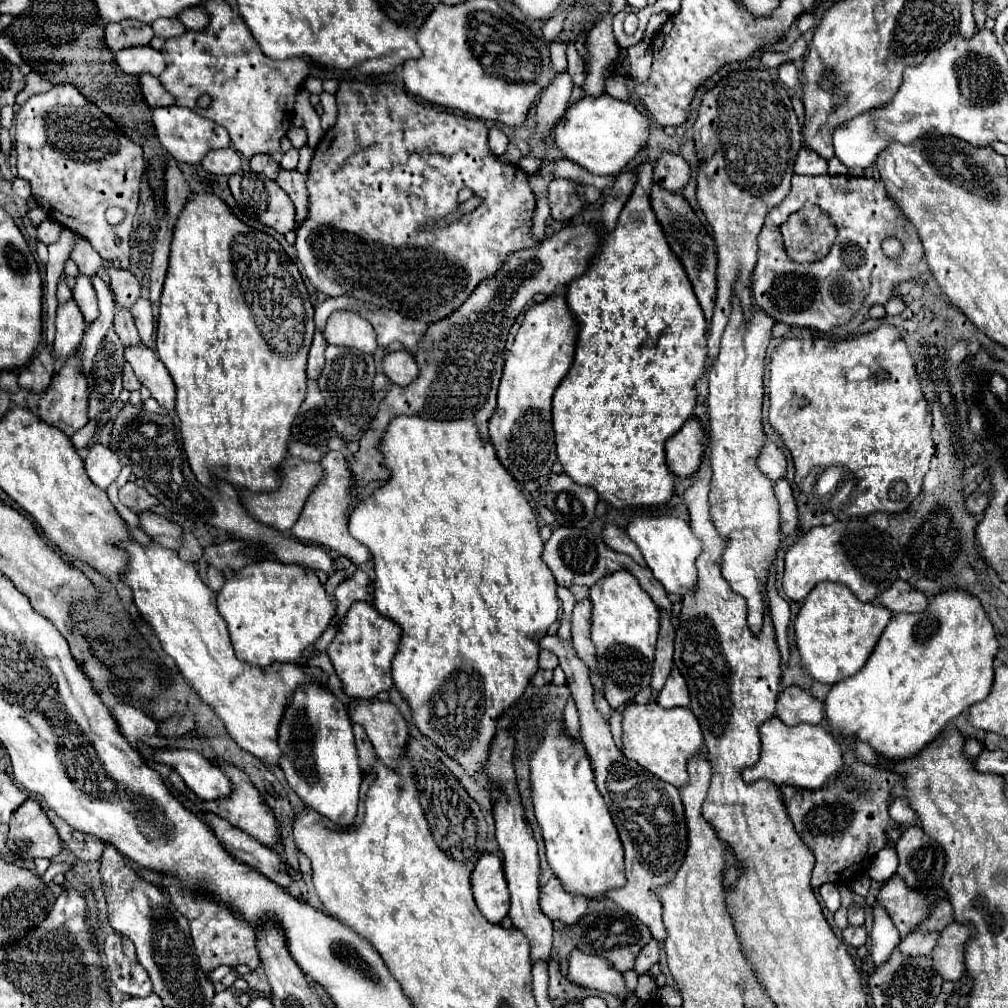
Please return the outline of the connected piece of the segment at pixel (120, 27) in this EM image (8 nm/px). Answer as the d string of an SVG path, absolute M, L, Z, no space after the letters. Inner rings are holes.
M123 20L105 26L105 46L109 50L121 50L129 46L149 44L153 38L153 30L149 24L137 20Z

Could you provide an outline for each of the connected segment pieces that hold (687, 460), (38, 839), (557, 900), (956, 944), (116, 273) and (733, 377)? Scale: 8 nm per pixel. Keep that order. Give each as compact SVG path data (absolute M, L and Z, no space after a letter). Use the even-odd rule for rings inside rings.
M689 418L683 428L673 434L667 444L667 466L675 476L687 478L695 474L705 452L705 432L697 418Z
M25 800L11 816L7 848L17 860L53 858L63 846L39 802Z
M553 878L541 888L539 904L541 904L541 912L547 914L551 920L575 924L587 912L589 900L585 896L567 892L561 880Z
M957 922L941 930L937 944L931 952L933 966L943 980L957 982L965 972L965 942L973 936L971 926L959 926Z
M99 260L97 268L105 268L109 278L111 278L111 288L115 294L115 302L119 304L119 308L131 308L133 302L139 298L141 286L137 282L137 278L129 272L129 270L117 270L111 266L109 260Z
M733 300L733 312L721 338L721 350L709 370L709 422L711 422L711 518L725 540L721 572L729 586L747 600L747 622L759 634L765 610L765 580L769 562L777 554L779 506L775 502L771 480L757 468L757 456L765 442L761 426L763 406L763 360L771 342L773 318L753 310L751 322L743 322L739 302Z

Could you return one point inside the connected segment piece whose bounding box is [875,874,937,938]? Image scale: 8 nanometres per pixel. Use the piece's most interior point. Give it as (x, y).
(906, 908)

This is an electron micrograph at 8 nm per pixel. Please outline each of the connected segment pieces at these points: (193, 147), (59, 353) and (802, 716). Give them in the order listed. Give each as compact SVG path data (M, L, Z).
M163 106L163 108L155 108L153 110L153 126L157 132L157 138L161 142L161 146L177 160L177 162L187 162L187 164L199 164L203 160L203 156L209 150L215 148L229 148L229 136L227 130L223 126L219 126L217 122L211 122L207 118L201 118L199 114L195 114L193 110L187 110L183 106Z
M73 300L57 306L55 326L57 326L57 334L55 334L53 354L55 358L67 358L77 350L85 334L83 314Z
M789 686L789 688L783 690L783 694L777 700L777 718L787 726L797 726L797 724L803 724L803 722L819 724L823 720L823 716L825 716L823 714L823 702L817 696L813 696L809 690L805 690L805 688Z

